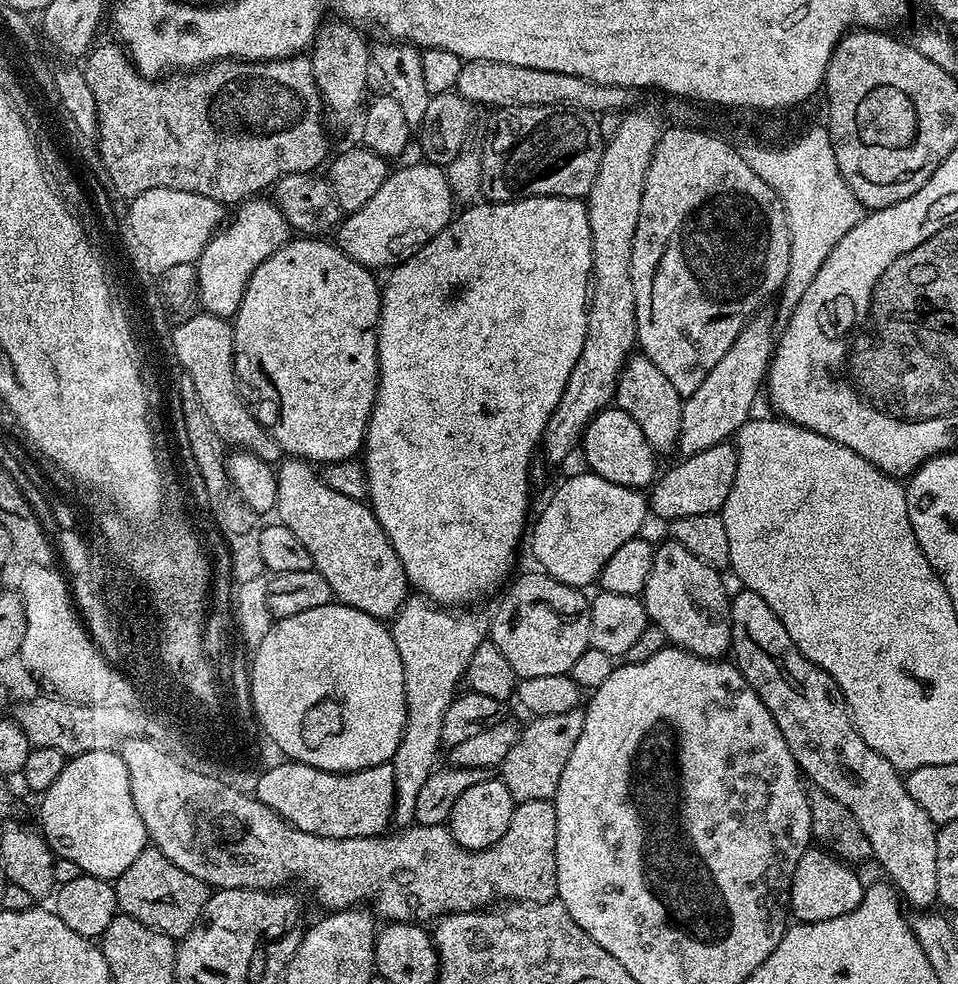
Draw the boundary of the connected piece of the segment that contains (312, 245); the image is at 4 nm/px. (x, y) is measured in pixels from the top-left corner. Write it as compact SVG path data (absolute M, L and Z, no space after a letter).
M324 238L299 239L289 239L254 270L234 317L234 340L239 355L249 356L268 375L280 399L280 421L271 425L270 431L281 453L320 466L339 464L363 449L368 413L376 399L380 288L372 277L375 275L351 260L335 243L327 244Z

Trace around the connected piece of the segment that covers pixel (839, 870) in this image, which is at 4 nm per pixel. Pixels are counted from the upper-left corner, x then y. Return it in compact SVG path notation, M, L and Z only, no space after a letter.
M809 847L807 852L798 858L798 866L794 870L792 879L792 894L790 897L790 912L797 921L813 924L822 922L830 918L838 918L842 914L850 914L862 902L864 897L865 881L860 881L860 876L855 867L851 864L845 864L843 860L837 860L830 852L825 852L819 847Z

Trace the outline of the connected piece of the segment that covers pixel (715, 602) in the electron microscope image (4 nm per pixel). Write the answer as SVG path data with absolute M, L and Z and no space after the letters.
M667 542L668 544L659 545L654 554L654 566L650 566L650 578L646 578L646 586L642 593L644 609L648 611L648 618L651 623L657 624L661 630L668 635L669 645L677 648L683 648L686 652L692 652L695 656L701 656L703 660L719 661L721 658L729 655L732 647L732 613L730 611L730 596L729 593L724 593L724 584L720 581L721 573L717 569L712 568L706 562L702 562L698 558L694 558L694 554L690 554L690 550L686 550L686 546L675 542Z

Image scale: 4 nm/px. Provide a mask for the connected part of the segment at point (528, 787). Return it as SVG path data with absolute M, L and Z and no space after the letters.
M584 708L568 710L566 714L537 716L529 721L498 766L498 778L506 790L510 790L516 804L552 800L555 797L558 782L562 782L562 770L566 770L566 762L570 762L570 754L582 735Z

